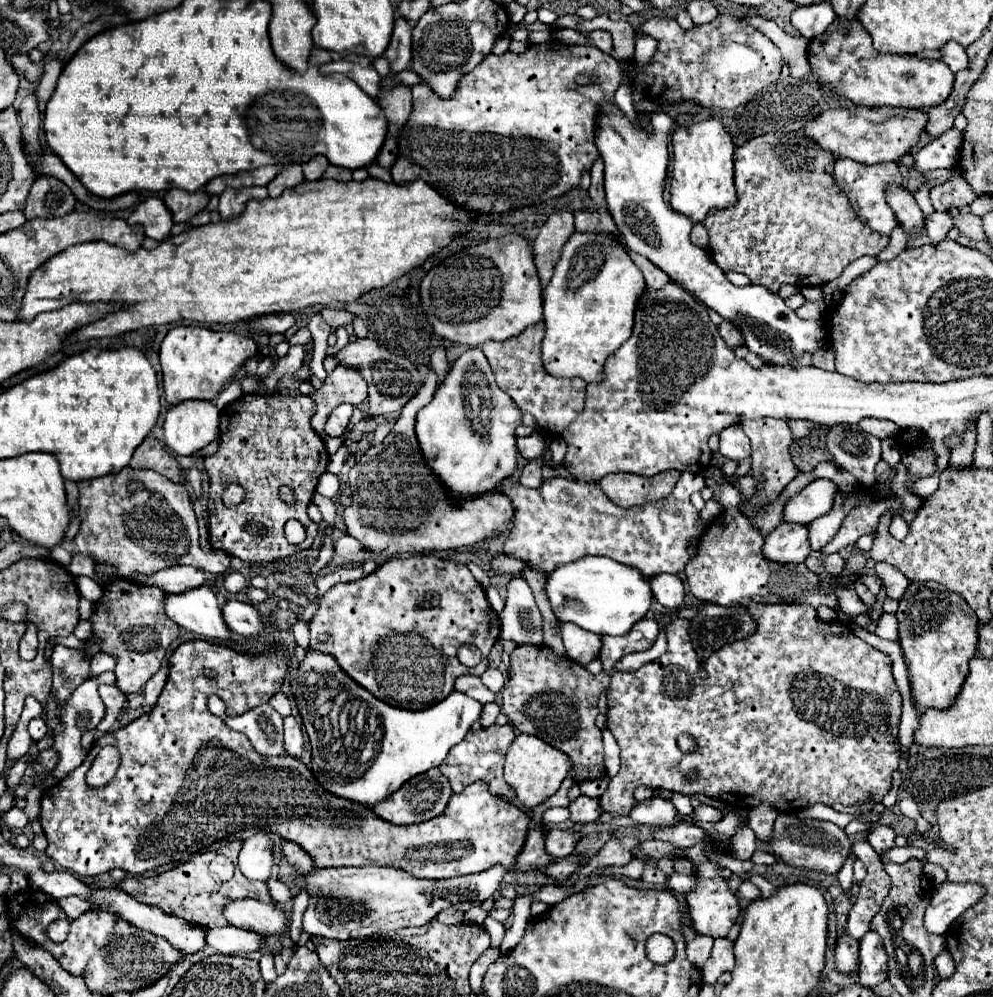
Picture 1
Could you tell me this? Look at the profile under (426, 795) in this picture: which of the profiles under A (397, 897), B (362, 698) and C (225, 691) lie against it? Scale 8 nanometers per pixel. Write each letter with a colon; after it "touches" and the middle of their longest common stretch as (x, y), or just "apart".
A: apart
B: touches (404, 783)
C: touches (415, 822)

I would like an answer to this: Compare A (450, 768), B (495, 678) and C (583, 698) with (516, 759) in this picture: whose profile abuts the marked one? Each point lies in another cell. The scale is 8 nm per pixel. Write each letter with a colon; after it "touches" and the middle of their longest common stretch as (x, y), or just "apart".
A: touches (503, 768)
B: apart
C: touches (555, 749)

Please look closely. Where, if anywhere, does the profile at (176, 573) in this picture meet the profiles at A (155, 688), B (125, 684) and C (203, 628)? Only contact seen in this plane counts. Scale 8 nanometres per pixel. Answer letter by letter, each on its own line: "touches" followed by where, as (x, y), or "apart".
A: apart
B: touches (146, 585)
C: touches (187, 590)

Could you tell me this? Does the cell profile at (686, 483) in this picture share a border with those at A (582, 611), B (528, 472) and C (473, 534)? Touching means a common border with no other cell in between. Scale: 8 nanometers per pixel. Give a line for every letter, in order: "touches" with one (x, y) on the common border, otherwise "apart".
A: touches (602, 556)
B: touches (532, 487)
C: touches (510, 500)

